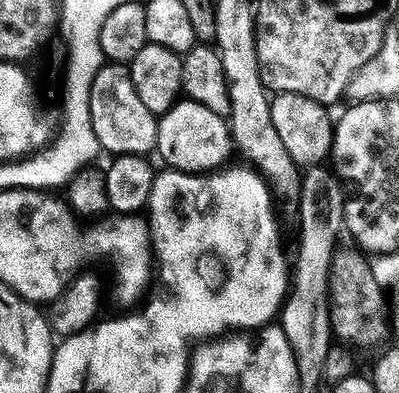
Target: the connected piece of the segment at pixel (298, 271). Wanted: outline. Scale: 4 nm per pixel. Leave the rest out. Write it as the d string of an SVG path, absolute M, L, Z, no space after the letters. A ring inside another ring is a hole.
M319 164L307 167L303 171L302 181L298 187L298 193L300 193L300 247L296 250L296 258L294 254L294 265L290 270L290 285L288 288L288 296L284 300L283 306L280 307L280 312L278 315L278 324L282 328L282 332L286 332L286 340L290 340L290 348L294 352L296 357L296 367L298 372L302 376L308 376L308 373L311 370L320 370L324 366L324 361L328 358L328 353L331 352L332 346L334 347L334 335L332 333L332 321L330 320L330 312L328 311L328 281L330 280L330 270L332 268L332 261L335 260L338 247L336 245L340 242L340 233L343 235L345 233L345 223L344 223L344 204L346 199L346 190L342 185L341 179L337 177L335 173L331 170L328 171L326 168L327 165Z

